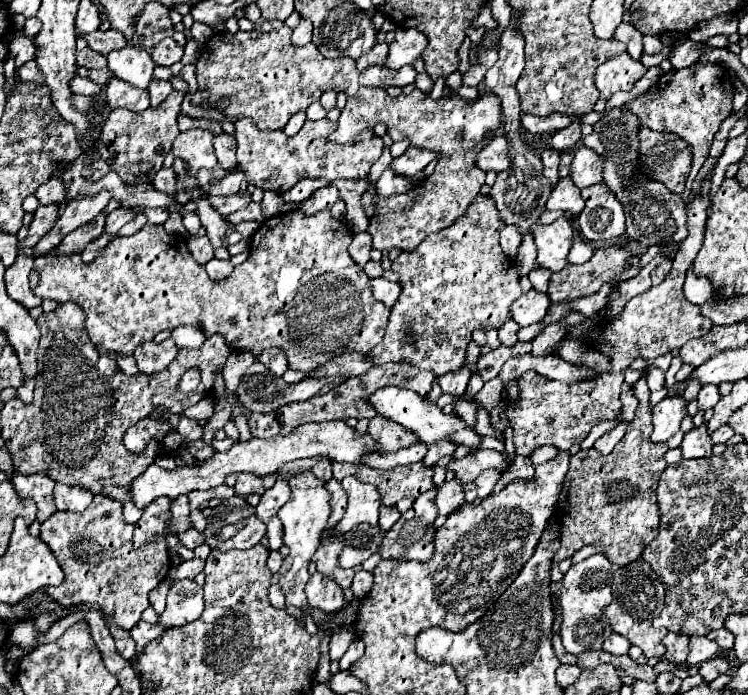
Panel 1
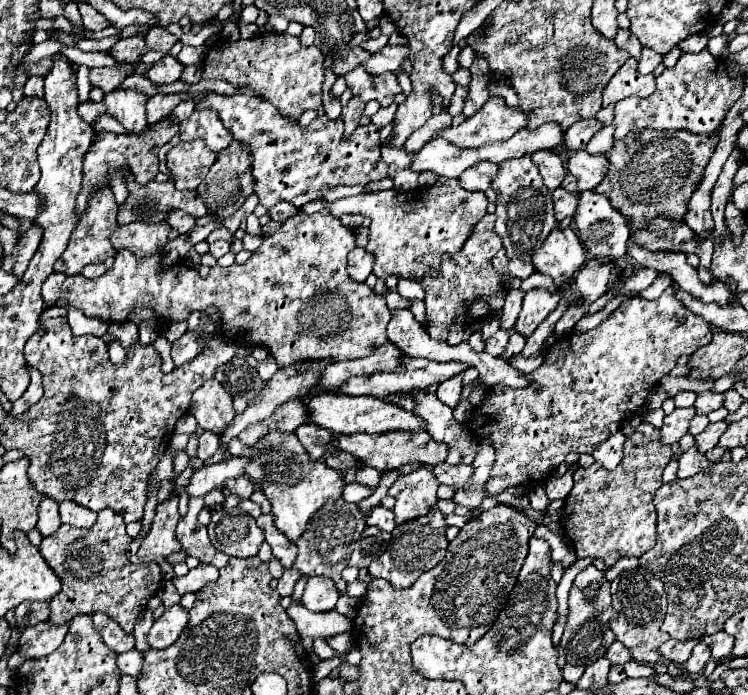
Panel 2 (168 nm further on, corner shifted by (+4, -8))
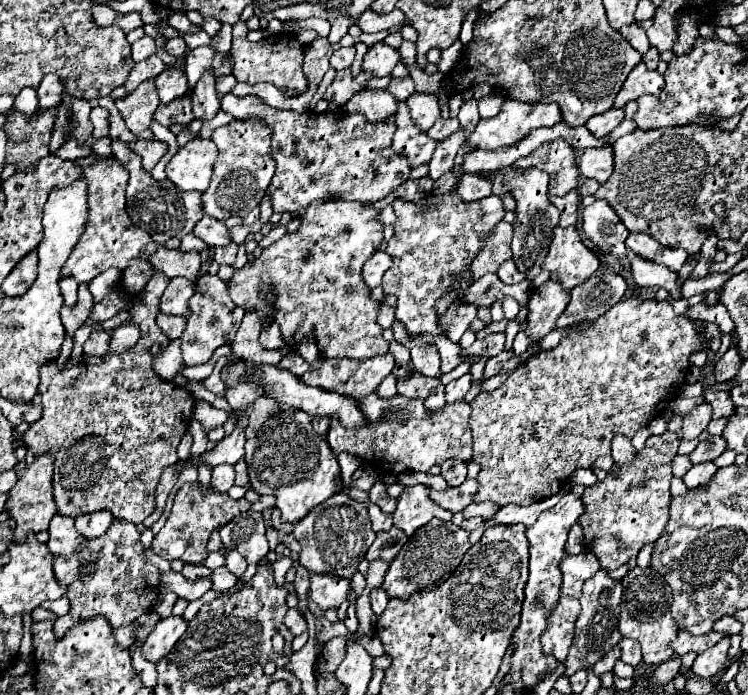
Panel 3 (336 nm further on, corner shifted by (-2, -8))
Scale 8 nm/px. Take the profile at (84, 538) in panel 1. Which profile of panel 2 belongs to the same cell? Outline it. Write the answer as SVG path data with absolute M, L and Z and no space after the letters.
M113 509L99 511L95 525L89 529L61 525L53 535L43 537L39 551L63 583L61 591L49 601L49 623L59 625L79 613L91 615L101 611L117 621L125 633L133 633L135 621L143 613L147 601L163 587L163 573L161 565L155 561L131 563L127 557L131 541L123 517Z

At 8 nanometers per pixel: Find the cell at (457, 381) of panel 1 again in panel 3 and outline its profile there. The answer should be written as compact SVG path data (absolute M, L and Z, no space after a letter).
M465 373L463 377L451 381L449 385L445 385L445 399L447 403L455 403L455 401L463 401L465 393L471 389L471 375Z

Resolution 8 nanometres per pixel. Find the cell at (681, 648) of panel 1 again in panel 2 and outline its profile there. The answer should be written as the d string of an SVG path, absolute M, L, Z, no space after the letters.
M669 639L667 643L661 645L661 655L665 661L671 661L671 663L677 663L677 665L683 665L689 657L691 657L691 649L697 641L695 639L687 639L687 641L677 641L677 639Z

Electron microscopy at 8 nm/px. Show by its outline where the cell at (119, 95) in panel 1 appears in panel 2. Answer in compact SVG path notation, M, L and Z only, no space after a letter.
M115 89L103 97L107 113L115 117L129 133L141 133L147 127L145 101L147 95L131 89Z

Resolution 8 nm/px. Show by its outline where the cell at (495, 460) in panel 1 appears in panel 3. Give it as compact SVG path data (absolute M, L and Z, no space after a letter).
M449 459L441 465L441 475L445 477L449 487L457 487L467 479L467 465L455 459Z

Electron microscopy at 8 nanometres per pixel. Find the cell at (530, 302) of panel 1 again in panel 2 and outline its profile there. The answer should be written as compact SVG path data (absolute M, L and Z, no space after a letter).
M545 289L527 291L523 299L523 309L515 323L515 331L521 333L523 337L531 337L539 323L545 321L547 315L557 307L559 299L561 299L559 293L549 293Z

